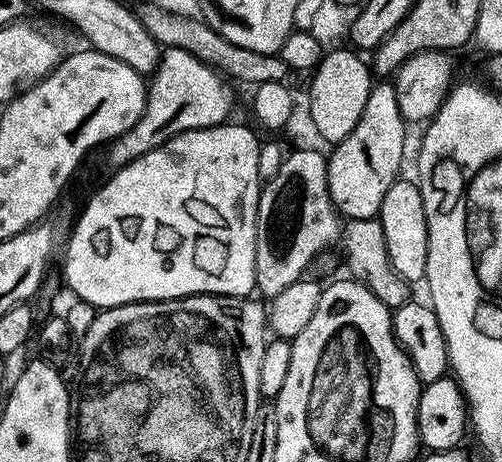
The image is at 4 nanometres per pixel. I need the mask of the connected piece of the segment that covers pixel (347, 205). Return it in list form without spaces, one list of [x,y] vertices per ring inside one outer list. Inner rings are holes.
[[[382,82],[375,85],[373,94],[369,96],[368,107],[364,110],[364,118],[360,120],[356,130],[333,149],[333,156],[329,157],[329,190],[331,198],[339,213],[348,220],[363,222],[377,219],[382,212],[385,195],[388,194],[395,182],[401,177],[404,156],[406,154],[406,129],[408,124],[403,118],[398,106],[395,85]]]

